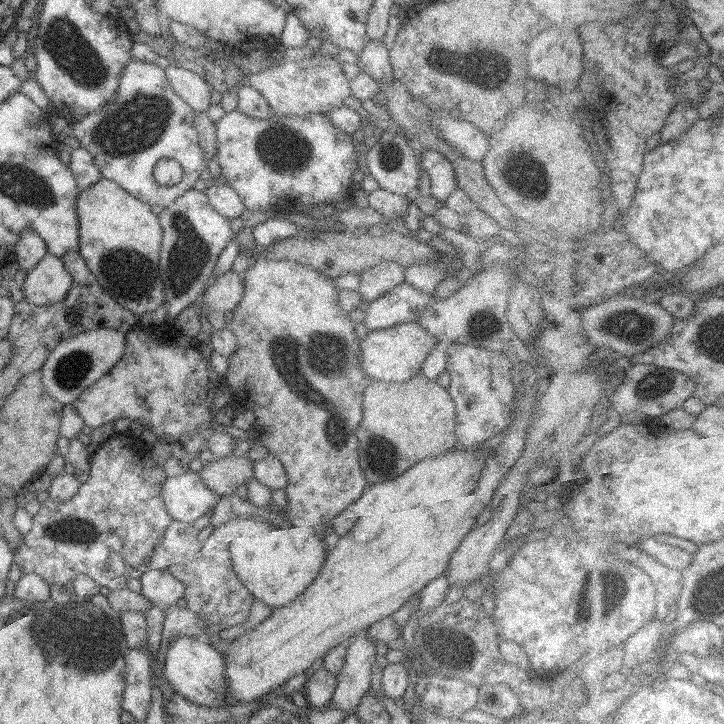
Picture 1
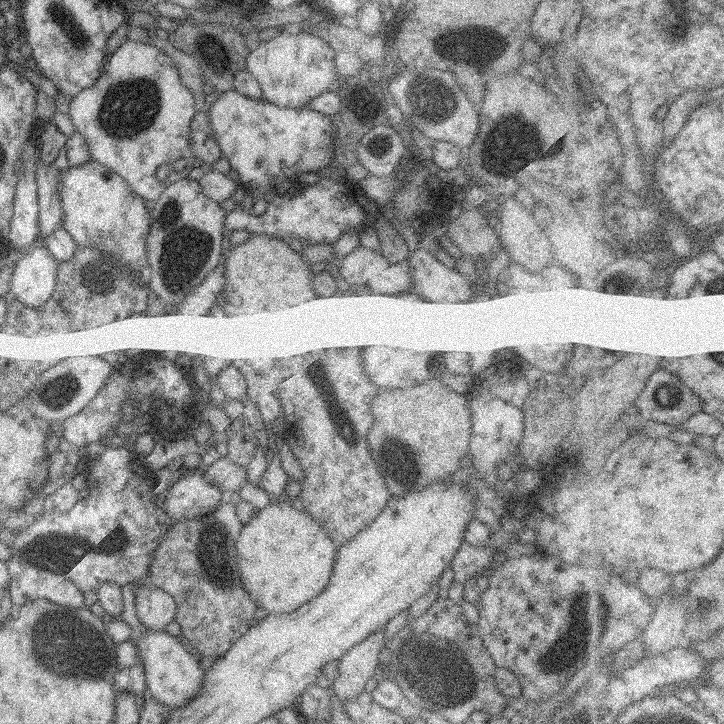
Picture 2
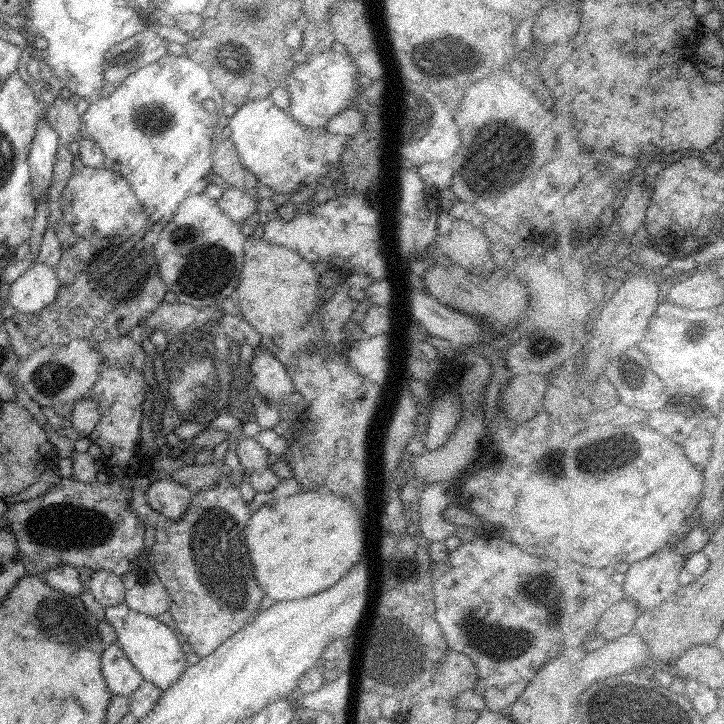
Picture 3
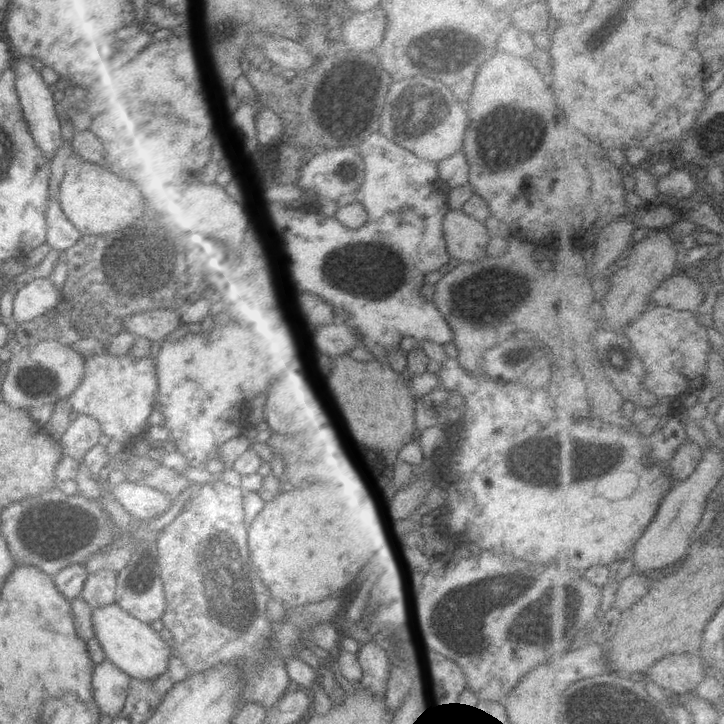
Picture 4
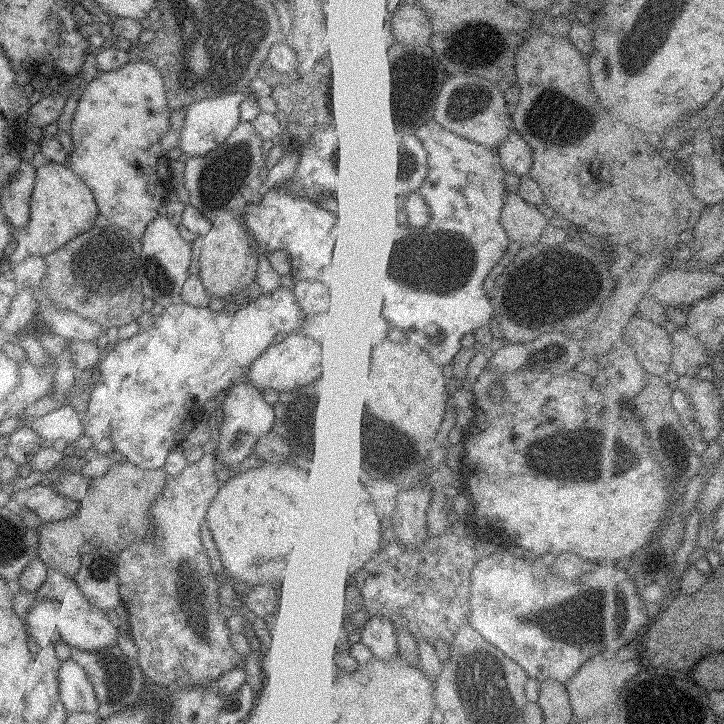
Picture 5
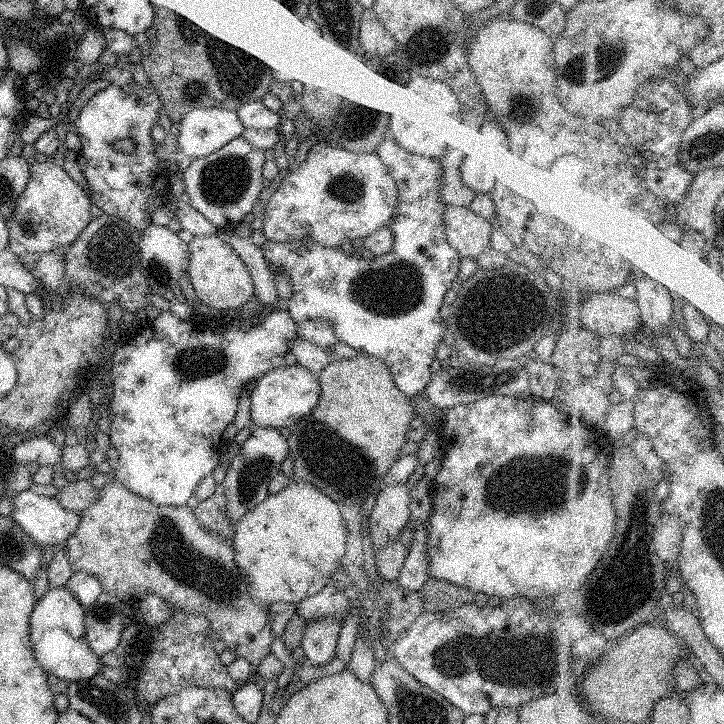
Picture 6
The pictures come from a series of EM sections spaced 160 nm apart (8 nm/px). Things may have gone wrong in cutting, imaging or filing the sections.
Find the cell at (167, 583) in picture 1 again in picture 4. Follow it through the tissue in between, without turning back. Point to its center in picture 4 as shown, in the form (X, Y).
(139, 591)

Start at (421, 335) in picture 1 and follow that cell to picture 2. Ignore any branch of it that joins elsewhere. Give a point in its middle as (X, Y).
(400, 364)

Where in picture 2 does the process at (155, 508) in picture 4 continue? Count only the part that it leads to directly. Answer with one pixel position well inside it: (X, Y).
(193, 495)

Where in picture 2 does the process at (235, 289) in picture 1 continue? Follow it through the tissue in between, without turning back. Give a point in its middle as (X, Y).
(195, 306)

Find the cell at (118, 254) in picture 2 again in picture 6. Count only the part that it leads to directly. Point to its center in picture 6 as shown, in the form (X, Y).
(54, 210)

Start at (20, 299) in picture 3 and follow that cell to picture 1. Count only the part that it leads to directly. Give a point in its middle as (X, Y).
(48, 282)

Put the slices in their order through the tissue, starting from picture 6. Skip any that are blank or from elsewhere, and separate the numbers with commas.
6, 5, 4, 3, 2, 1

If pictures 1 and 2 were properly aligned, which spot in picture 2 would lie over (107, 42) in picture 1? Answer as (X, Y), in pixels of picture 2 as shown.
(109, 24)

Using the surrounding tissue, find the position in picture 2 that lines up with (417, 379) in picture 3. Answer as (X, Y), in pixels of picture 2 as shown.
(460, 390)

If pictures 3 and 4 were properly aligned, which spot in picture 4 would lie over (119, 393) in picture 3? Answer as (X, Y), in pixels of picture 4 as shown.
(134, 394)

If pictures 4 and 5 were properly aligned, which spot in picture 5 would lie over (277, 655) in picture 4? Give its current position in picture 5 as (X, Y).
(237, 639)

